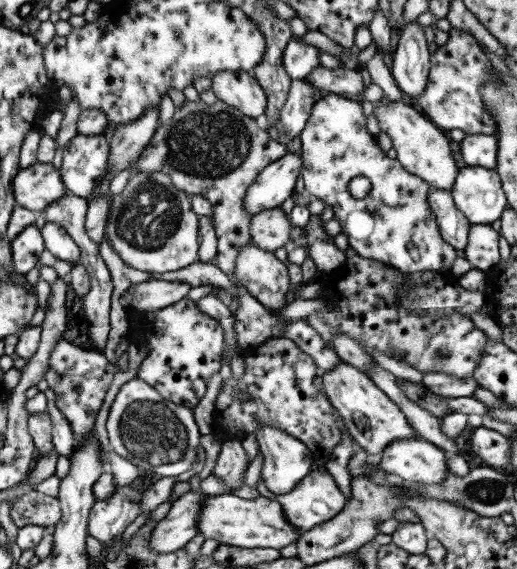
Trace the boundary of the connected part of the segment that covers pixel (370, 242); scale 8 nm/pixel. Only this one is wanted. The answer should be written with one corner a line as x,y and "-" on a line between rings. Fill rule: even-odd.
334,93
319,96
297,137
301,142
299,153
303,190
316,196
324,206
331,207
334,219
340,224
340,233
346,237
349,248
358,256
386,263
402,274
420,274
422,271
446,274
450,270
452,261
457,258
456,249
446,244
438,233
438,226
426,202
429,184
406,172
396,159
386,157
385,151
381,150
376,139
366,129
360,102
-
354,176
368,178
371,183
370,194
356,199
348,193
348,182

